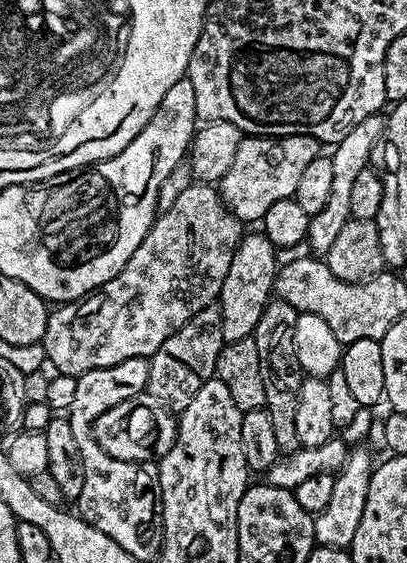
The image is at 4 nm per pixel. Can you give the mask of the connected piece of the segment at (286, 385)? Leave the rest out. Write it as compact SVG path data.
M274 297L267 305L259 324L253 329L253 339L259 348L259 372L263 372L265 389L264 409L269 414L271 428L275 428L278 451L292 452L301 446L295 432L295 407L299 401L302 373L299 356L295 356L295 324L298 312L279 297Z

